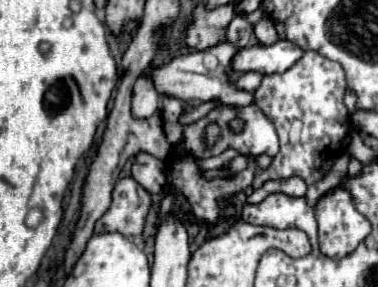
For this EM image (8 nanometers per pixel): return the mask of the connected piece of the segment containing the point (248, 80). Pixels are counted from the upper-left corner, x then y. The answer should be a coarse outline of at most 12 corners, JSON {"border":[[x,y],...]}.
{"border":[[243,73],[235,79],[241,91],[255,91],[261,83],[259,73]]}

